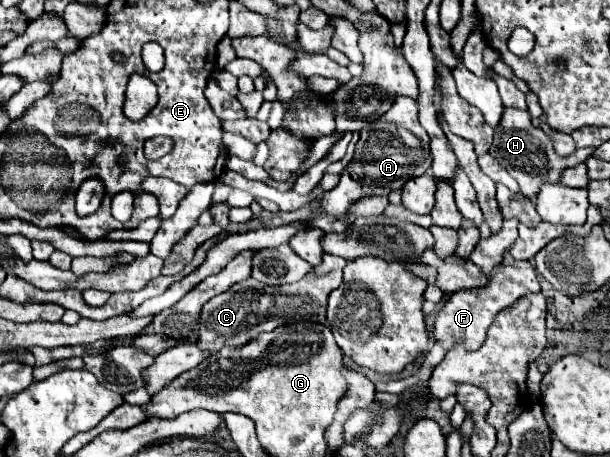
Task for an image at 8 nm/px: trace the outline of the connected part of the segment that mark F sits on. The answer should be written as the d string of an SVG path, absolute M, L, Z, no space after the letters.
M504 252L504 260L498 266L494 266L486 286L472 288L472 290L458 290L450 296L450 300L444 304L444 308L436 316L434 336L436 340L442 342L446 350L450 350L456 342L464 342L468 350L478 350L486 338L486 330L492 324L494 316L502 308L510 306L520 296L530 292L540 292L536 268L530 262L518 262L508 252Z

